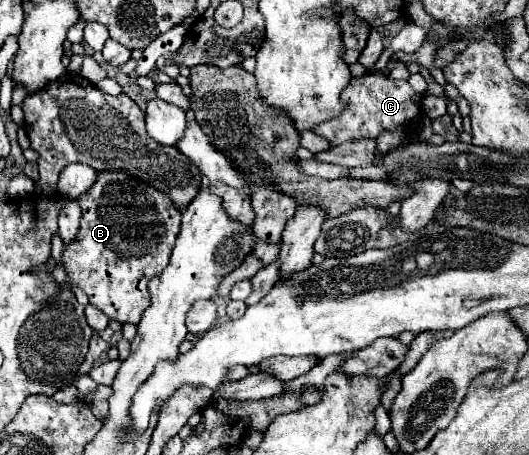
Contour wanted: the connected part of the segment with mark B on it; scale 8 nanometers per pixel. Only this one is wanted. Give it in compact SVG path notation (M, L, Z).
M98 173L96 183L86 193L82 193L78 201L82 207L78 237L64 247L62 257L58 261L58 265L64 267L68 275L66 283L70 287L80 287L88 295L90 305L98 307L110 319L118 323L138 325L144 309L150 305L148 281L162 273L170 263L170 253L180 233L182 213L172 205L166 195L162 197L162 193L158 193L154 187L126 173Z

